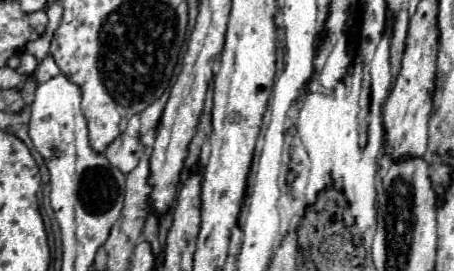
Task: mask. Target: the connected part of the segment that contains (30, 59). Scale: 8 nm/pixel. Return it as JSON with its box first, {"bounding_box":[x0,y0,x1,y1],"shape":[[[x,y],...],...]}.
{"bounding_box":[18,53,38,73],"shape":[[[22,53],[22,65],[18,67],[18,73],[32,73],[34,69],[38,67],[38,61],[36,61],[36,57],[34,55],[30,55],[30,53]]]}

